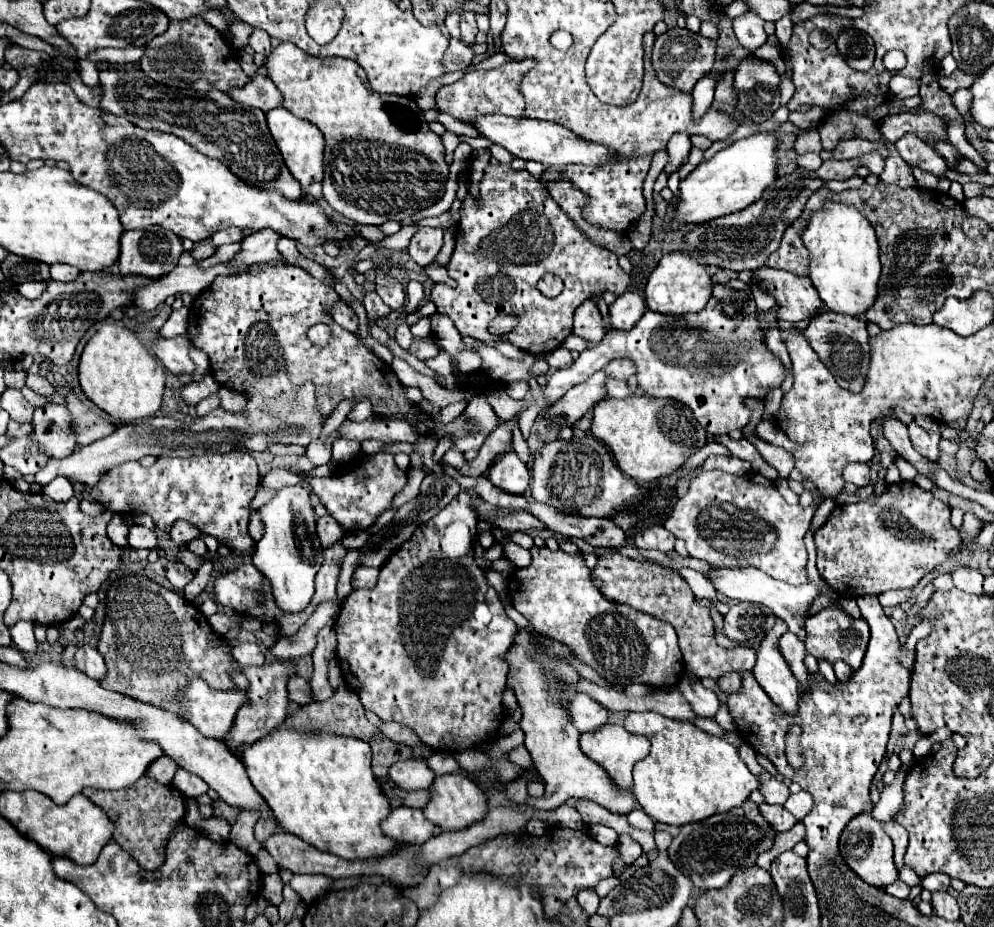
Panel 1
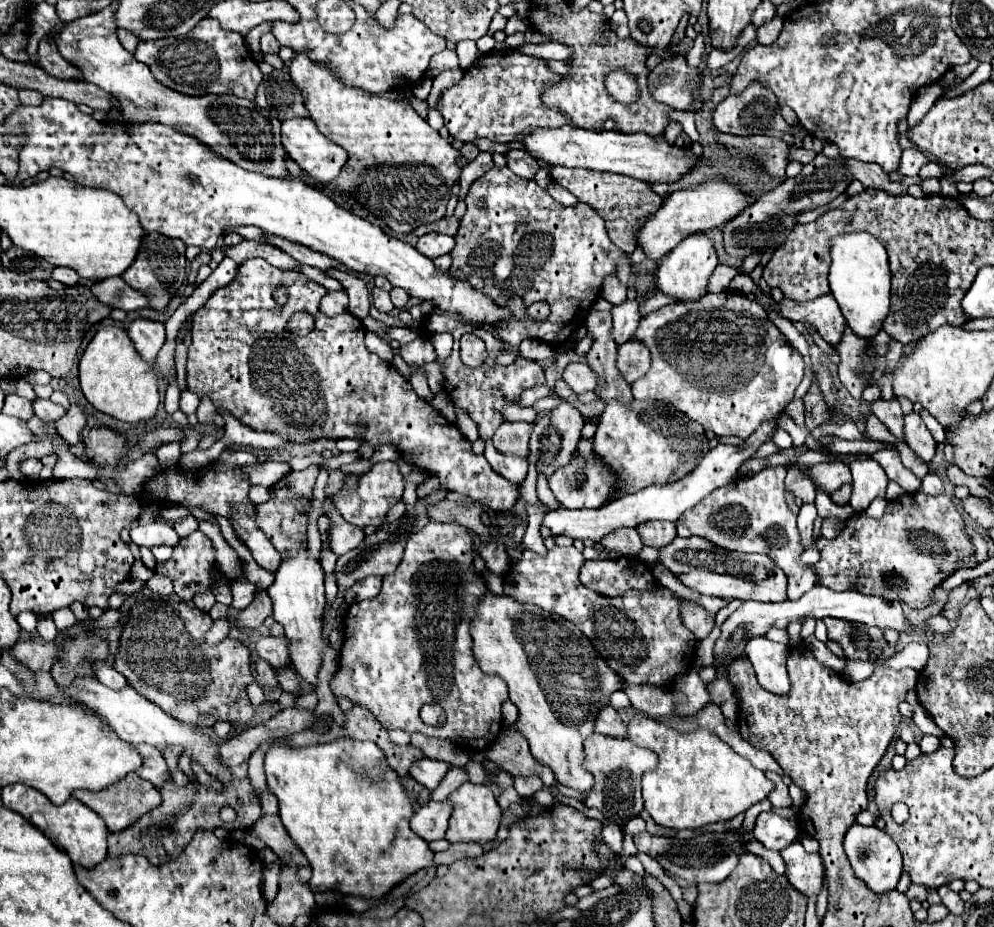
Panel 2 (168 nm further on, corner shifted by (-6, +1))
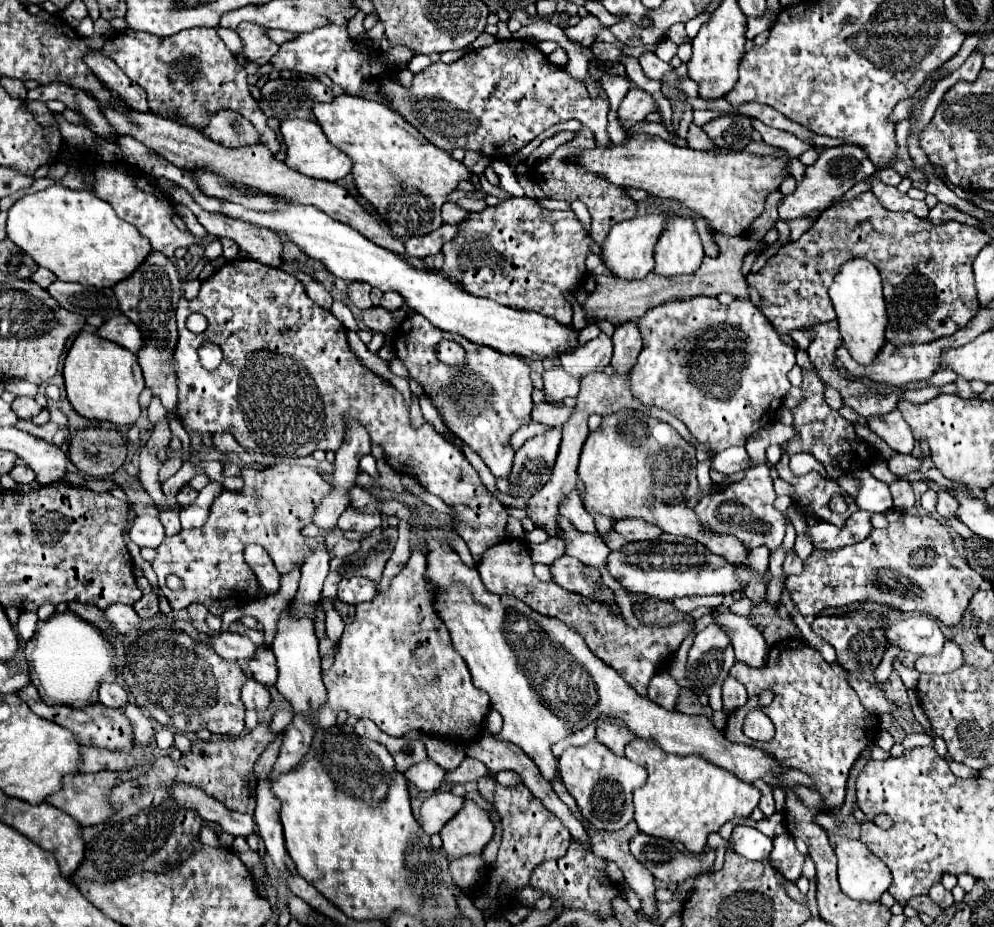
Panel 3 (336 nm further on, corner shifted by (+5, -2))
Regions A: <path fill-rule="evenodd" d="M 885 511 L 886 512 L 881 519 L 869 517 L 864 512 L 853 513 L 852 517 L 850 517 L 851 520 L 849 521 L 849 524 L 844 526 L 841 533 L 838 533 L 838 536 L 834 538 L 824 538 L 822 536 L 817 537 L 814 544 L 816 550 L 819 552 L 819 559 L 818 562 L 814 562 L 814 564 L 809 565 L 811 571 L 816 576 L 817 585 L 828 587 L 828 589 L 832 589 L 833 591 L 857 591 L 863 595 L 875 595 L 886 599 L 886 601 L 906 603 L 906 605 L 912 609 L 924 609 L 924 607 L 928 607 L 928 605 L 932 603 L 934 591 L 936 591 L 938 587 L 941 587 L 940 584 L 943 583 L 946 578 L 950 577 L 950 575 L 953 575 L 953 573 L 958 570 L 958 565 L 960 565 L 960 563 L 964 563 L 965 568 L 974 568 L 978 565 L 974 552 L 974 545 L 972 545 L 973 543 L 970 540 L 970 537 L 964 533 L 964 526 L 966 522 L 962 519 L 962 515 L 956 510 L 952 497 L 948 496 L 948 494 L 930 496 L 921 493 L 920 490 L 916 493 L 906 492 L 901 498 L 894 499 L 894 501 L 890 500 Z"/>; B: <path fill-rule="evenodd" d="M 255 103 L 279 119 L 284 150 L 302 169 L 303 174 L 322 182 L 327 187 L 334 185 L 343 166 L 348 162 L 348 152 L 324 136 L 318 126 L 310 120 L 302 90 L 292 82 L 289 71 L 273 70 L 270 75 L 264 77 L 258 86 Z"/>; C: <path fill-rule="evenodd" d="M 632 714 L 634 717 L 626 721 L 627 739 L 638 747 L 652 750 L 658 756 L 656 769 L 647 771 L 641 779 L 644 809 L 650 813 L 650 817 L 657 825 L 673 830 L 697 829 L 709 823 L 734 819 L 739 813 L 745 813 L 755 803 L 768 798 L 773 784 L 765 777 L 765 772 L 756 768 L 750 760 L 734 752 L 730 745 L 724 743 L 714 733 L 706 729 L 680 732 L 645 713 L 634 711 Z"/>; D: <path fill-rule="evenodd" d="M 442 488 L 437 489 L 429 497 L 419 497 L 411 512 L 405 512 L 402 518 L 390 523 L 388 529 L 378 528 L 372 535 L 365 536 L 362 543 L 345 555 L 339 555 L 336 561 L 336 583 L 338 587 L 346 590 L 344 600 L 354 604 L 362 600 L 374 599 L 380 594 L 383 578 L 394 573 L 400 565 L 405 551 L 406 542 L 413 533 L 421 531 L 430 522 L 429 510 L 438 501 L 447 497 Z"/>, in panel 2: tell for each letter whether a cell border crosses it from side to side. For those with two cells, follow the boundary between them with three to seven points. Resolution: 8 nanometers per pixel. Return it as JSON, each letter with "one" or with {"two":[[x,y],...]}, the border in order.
{"A":"one","B":{"two":[[308,118],[287,118],[281,122]]},"C":"one","D":{"two":[[382,578],[377,575],[366,576],[354,582],[346,590]]}}

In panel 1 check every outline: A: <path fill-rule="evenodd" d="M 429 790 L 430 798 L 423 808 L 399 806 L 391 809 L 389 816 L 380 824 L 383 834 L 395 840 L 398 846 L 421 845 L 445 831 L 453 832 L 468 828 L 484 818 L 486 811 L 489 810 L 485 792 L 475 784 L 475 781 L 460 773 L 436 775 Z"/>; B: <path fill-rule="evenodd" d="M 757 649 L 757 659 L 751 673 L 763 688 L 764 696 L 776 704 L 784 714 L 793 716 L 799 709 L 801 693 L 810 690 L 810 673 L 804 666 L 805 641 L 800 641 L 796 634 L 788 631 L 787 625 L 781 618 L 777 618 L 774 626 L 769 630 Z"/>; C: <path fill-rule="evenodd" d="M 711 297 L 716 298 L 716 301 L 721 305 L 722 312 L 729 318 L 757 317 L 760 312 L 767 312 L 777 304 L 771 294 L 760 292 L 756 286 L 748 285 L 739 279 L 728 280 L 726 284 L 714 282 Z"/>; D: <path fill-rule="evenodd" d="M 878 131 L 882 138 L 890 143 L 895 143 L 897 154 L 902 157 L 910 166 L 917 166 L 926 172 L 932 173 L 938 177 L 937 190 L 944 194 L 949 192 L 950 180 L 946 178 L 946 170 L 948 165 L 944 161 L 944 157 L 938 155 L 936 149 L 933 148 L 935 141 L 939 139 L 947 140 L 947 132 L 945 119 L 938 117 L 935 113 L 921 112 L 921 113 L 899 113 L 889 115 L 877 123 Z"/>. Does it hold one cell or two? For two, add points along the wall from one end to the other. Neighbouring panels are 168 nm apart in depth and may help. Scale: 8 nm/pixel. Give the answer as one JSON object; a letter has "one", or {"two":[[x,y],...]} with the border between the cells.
{"A":{"two":[[421,809],[421,812],[428,819],[445,830]]},"B":{"two":[[787,631],[778,639],[777,646],[801,692]]},"C":{"two":[[750,285],[749,288],[753,294],[755,307],[759,312]]},"D":{"two":[[895,143],[906,132],[912,132],[923,141],[932,144]]}}

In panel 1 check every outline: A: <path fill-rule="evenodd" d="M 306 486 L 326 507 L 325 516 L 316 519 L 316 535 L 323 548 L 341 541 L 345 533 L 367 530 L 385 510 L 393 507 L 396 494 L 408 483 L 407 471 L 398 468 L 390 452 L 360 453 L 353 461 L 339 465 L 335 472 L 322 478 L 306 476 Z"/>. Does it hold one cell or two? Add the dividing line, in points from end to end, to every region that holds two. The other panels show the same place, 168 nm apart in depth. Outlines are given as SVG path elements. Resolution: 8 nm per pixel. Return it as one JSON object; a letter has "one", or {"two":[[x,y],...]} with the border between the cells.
{"A":{"two":[[327,514],[331,515],[345,532]]}}

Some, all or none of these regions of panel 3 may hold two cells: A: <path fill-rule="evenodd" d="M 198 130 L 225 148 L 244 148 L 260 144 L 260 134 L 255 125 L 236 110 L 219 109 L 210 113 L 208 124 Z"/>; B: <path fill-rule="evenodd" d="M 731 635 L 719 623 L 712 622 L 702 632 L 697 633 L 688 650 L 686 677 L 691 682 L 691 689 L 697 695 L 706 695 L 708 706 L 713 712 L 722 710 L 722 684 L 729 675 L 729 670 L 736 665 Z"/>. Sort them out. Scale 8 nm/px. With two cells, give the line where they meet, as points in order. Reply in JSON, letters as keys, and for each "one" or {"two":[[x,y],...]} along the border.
{"A":"one","B":"one"}

